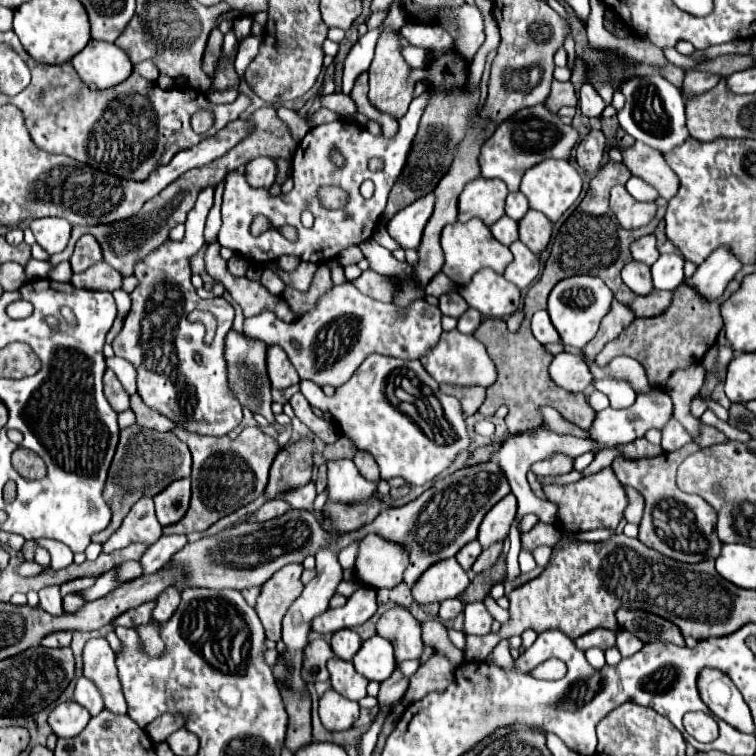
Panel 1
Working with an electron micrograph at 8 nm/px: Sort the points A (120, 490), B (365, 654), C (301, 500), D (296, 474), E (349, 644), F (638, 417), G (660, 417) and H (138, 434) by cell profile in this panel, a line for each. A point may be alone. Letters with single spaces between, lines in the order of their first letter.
A H
B
C
D
E
F G

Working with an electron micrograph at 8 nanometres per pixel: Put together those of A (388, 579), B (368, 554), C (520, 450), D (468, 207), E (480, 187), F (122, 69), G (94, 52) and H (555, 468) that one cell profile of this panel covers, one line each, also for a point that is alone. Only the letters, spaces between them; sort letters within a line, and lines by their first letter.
A B
C
D E
F G
H

